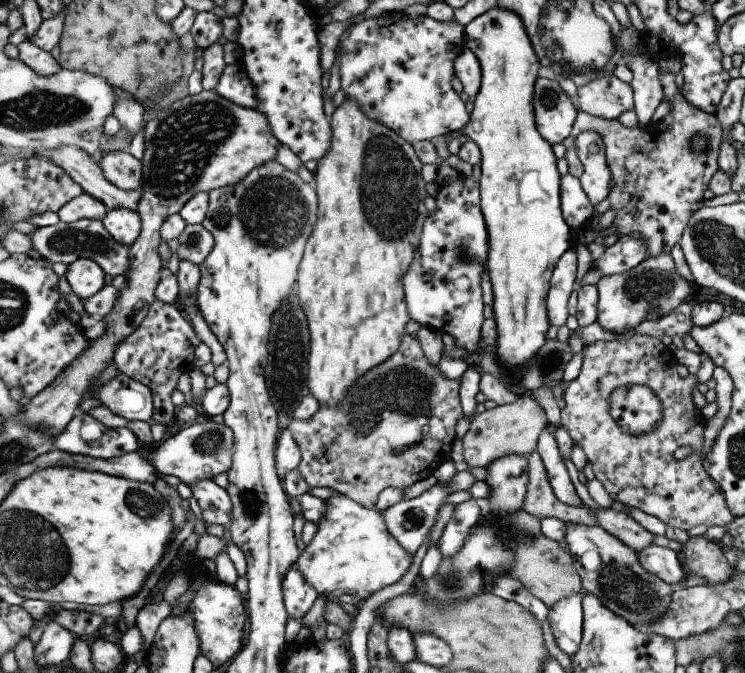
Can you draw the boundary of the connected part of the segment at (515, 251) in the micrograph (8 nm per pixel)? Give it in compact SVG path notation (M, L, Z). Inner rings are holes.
M495 6L474 18L464 27L465 46L478 58L481 68L481 87L476 95L474 107L468 124L458 132L448 132L443 138L448 143L453 138L468 136L481 152L480 204L484 220L488 224L490 236L490 254L488 254L488 274L492 280L493 319L496 321L496 356L504 365L506 372L514 372L526 366L536 353L546 344L550 328L546 297L550 290L550 279L560 260L560 256L570 248L571 228L566 224L561 211L560 179L557 159L552 152L550 142L546 142L536 128L534 106L534 89L540 66L528 34L520 16L512 10ZM520 184L542 184L546 188L546 198L534 200L524 206L518 198Z

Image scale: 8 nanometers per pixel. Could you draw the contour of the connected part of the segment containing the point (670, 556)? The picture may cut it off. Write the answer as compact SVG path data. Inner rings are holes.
M654 544L638 552L638 558L648 572L659 576L666 584L673 586L674 590L683 588L680 582L689 574L683 566L681 553Z

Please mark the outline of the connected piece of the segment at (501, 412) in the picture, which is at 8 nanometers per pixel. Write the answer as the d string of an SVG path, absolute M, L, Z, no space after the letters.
M529 393L518 397L516 402L498 405L478 414L471 420L463 437L464 462L468 468L487 468L494 460L508 454L530 454L536 449L538 438L548 430L549 420L539 402Z

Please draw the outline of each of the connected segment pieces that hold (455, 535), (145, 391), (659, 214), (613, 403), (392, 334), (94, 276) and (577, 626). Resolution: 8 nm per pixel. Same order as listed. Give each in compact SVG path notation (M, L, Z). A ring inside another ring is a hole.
M473 497L455 506L453 516L439 538L439 549L443 557L452 557L461 549L470 529L481 516L481 509Z
M120 372L110 382L102 384L94 396L108 410L128 421L152 422L152 392L140 381Z
M660 72L658 80L668 86L670 91L672 108L666 117L655 123L650 122L644 128L626 128L618 119L606 120L579 111L570 136L562 142L566 147L565 158L569 173L579 177L584 168L576 156L576 136L588 130L594 130L602 136L606 160L614 182L607 196L610 209L616 212L613 225L618 230L618 236L638 232L640 239L646 244L646 258L658 256L662 252L671 254L672 247L679 243L690 216L702 207L702 196L719 169L718 152L722 138L722 128L717 116L692 106L679 88L672 87L676 82L676 74ZM696 136L708 138L711 152L692 150L692 140Z
M644 384L620 386L610 394L610 416L630 436L650 434L662 422L662 402Z
M346 99L339 108L334 108L331 116L332 128L332 144L328 154L317 162L317 169L314 171L315 182L313 183L318 194L318 220L312 228L312 234L308 238L306 244L306 252L304 258L300 262L300 270L298 270L298 298L302 302L304 314L308 316L308 326L310 326L310 368L308 368L308 388L310 394L318 400L320 408L328 406L328 408L336 408L342 398L348 394L348 390L356 384L356 380L360 380L366 372L376 368L382 362L386 362L390 356L394 356L400 348L402 338L406 336L405 327L410 321L408 308L406 306L404 292L402 292L402 276L406 274L408 266L414 260L416 248L420 242L422 227L426 222L428 211L424 204L426 194L426 182L422 178L421 170L423 163L418 158L413 145L396 132L390 130L384 124L380 124L378 120L368 118L360 106L356 102L350 102Z
M79 258L69 264L65 272L72 292L79 296L80 300L86 300L94 296L96 292L106 285L106 273L96 262L86 258Z
M583 592L562 598L548 613L554 640L560 650L568 656L574 656L582 644L582 596Z

